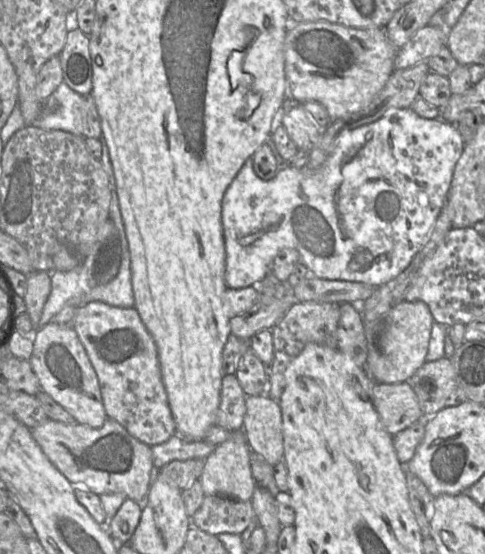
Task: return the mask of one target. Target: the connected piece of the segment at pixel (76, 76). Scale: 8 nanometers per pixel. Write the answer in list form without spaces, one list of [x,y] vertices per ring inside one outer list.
[[[79,28],[68,31],[65,45],[59,53],[63,82],[80,95],[93,89],[93,66],[89,51],[89,37]]]

